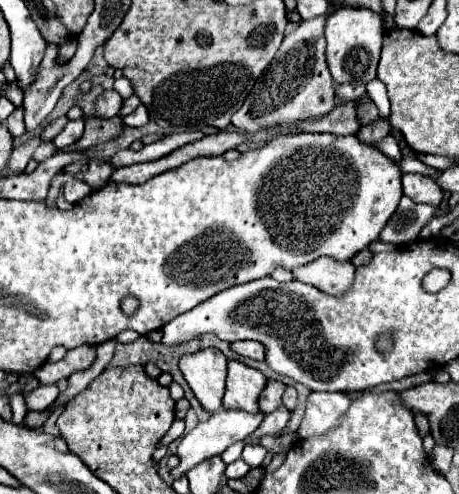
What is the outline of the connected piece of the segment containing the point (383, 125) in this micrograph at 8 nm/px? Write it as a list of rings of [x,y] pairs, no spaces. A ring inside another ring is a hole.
[[[375,118],[371,124],[367,124],[367,126],[363,126],[361,128],[361,132],[359,132],[359,140],[361,142],[365,142],[365,144],[371,144],[371,146],[375,146],[381,138],[385,138],[387,134],[391,132],[391,122],[389,122],[389,118]]]

